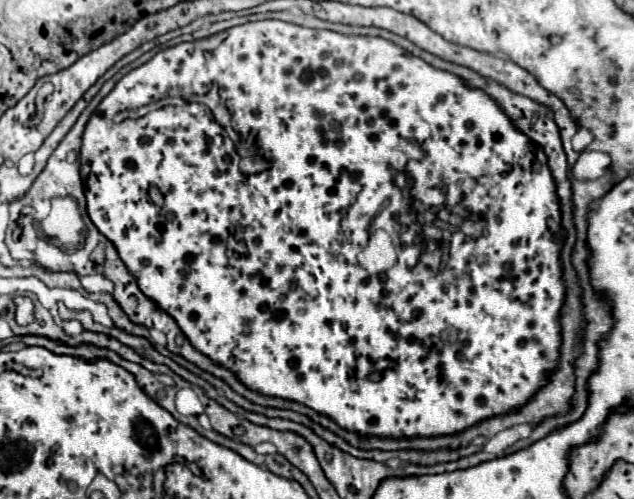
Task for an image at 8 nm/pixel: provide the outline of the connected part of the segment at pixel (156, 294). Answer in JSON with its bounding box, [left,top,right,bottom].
[82,21,564,437]

